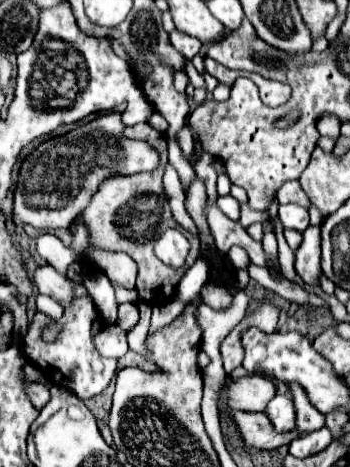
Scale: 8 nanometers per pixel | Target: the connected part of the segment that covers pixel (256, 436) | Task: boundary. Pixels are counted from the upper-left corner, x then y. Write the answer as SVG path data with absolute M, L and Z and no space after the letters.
M233 411L231 417L237 423L239 433L247 447L277 449L281 445L289 445L293 439L297 439L301 435L299 431L287 431L287 433L273 431L273 423L269 423L269 417L265 413Z

